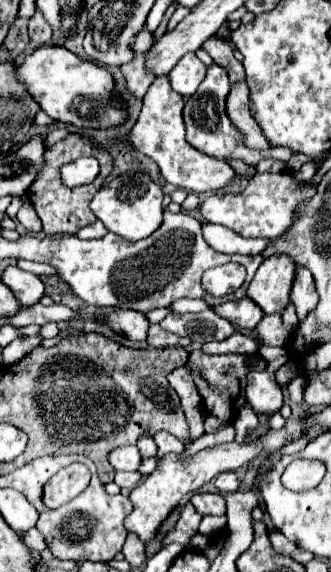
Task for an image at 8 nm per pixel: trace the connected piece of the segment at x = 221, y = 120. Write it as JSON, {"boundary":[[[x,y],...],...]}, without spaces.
{"boundary":[[[211,65],[207,69],[207,77],[199,85],[197,93],[193,93],[183,107],[187,141],[191,141],[191,145],[195,145],[195,149],[199,149],[201,153],[207,153],[209,157],[215,157],[219,161],[243,161],[245,165],[253,165],[253,167],[261,159],[267,159],[267,157],[271,157],[275,161],[289,161],[293,151],[289,151],[285,147],[255,151],[255,149],[247,149],[247,145],[243,145],[243,135],[239,133],[239,129],[235,129],[235,125],[231,125],[231,119],[225,113],[225,101],[227,101],[229,91],[231,91],[231,85],[229,85],[227,71],[221,69],[219,65]]]}

